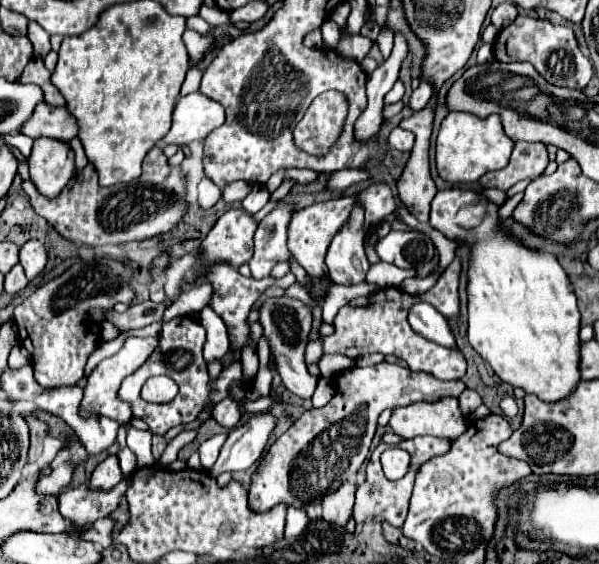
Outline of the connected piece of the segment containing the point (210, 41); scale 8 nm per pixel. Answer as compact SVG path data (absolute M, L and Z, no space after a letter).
M186 29L184 31L184 45L190 53L190 63L194 65L196 61L200 61L200 57L210 51L210 47L214 45L214 37L204 37L192 29Z

